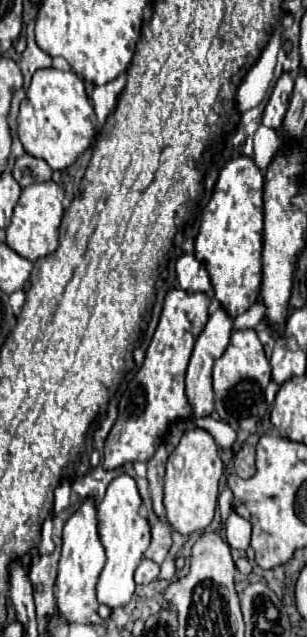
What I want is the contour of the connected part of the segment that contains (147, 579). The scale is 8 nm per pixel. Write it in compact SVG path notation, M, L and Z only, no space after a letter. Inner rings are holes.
M142 560L140 566L136 568L134 578L136 578L136 584L150 584L150 582L154 582L158 578L158 574L160 574L160 566L156 562Z

